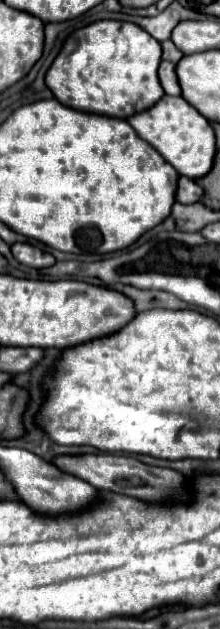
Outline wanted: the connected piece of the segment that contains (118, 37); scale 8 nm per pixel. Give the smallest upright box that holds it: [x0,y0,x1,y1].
[45,20,165,118]

